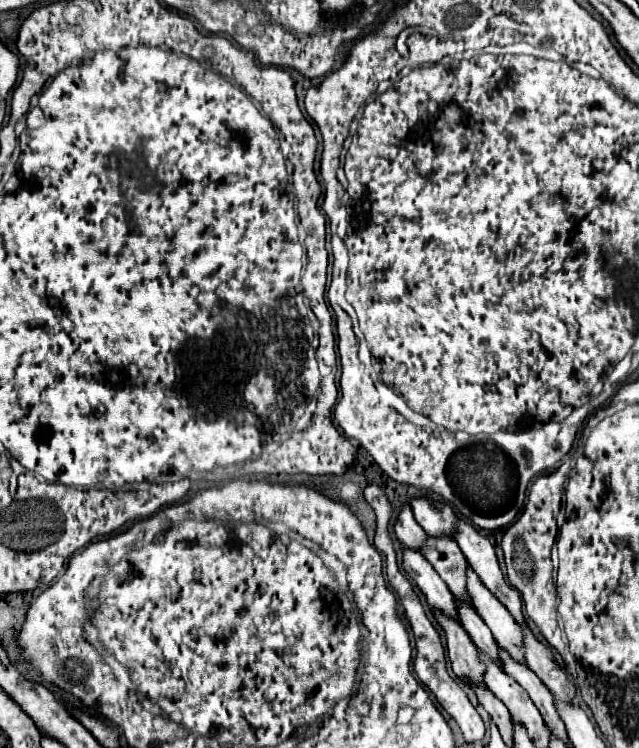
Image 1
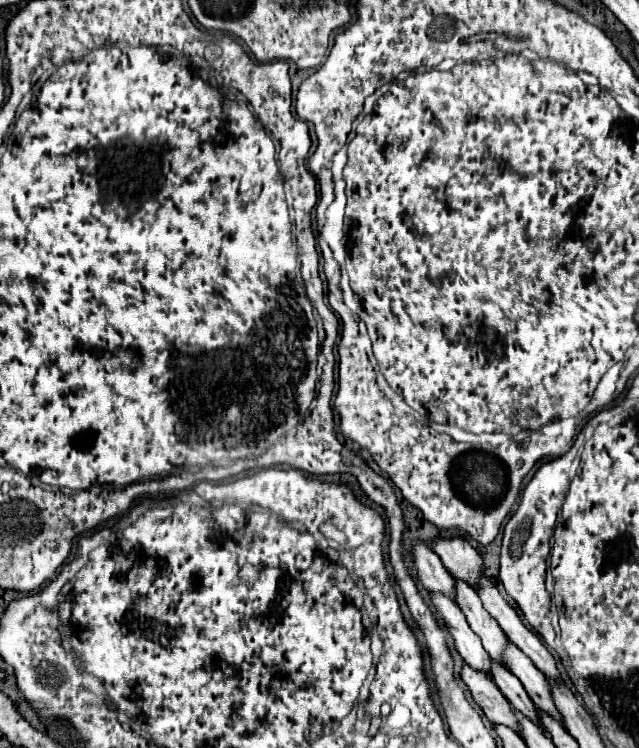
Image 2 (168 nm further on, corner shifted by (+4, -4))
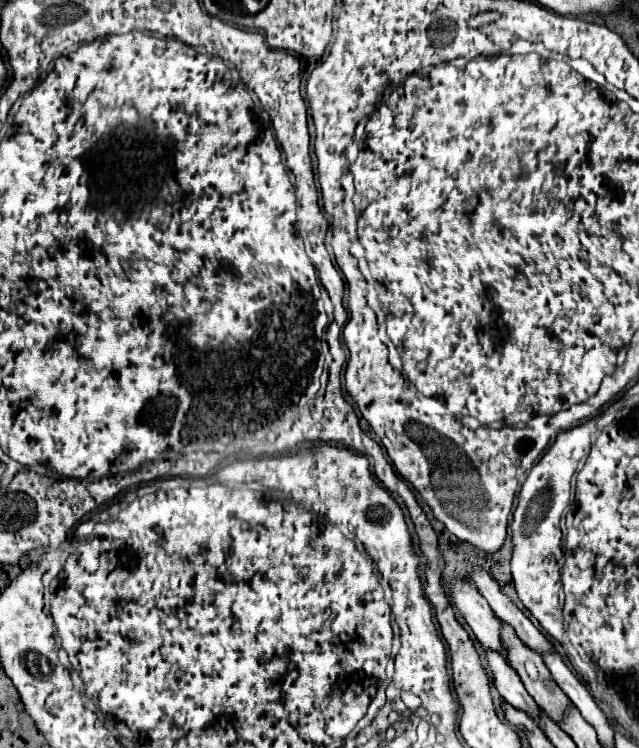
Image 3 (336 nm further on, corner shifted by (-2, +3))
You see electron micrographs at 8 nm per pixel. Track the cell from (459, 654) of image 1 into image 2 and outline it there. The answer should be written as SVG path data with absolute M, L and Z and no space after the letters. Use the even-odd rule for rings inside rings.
M463 662L461 680L467 684L473 700L481 706L481 710L485 712L489 722L505 724L505 726L513 728L515 732L519 732L517 718L515 718L515 712L511 710L511 704L505 700L505 696L497 688L497 684L493 684L493 680L485 672L475 670L467 662Z

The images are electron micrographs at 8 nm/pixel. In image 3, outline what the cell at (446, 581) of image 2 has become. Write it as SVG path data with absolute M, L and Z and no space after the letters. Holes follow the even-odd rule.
M455 581L453 603L463 613L465 621L473 629L477 641L485 649L497 651L499 655L503 655L507 659L507 649L503 649L505 645L501 641L501 621L491 611L489 603L479 595L479 591L465 581Z

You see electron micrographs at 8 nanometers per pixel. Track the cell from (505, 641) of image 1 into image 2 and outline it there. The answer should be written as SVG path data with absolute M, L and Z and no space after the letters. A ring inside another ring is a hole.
M507 642L505 650L503 650L503 662L521 680L529 698L541 710L545 710L553 718L561 720L561 716L557 716L557 708L553 708L553 700L549 700L549 682L547 682L545 674L533 664L533 660L529 660L529 656L525 656L513 642Z

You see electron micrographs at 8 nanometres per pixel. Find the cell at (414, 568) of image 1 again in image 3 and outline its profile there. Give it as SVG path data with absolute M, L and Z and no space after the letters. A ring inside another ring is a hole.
M487 649L487 665L489 665L489 671L493 673L493 681L499 693L503 695L503 699L515 709L525 711L535 723L539 723L539 707L535 705L535 701L531 701L531 695L527 693L515 669L509 667L499 653L489 653L489 649Z

